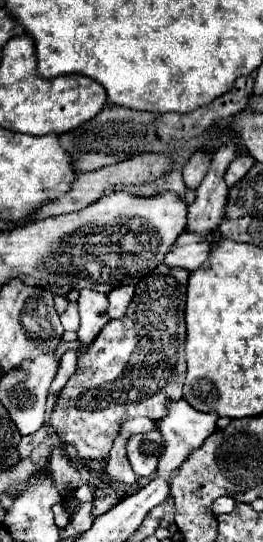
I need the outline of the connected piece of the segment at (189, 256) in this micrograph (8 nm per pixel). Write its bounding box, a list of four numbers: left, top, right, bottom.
[163,234,213,270]

